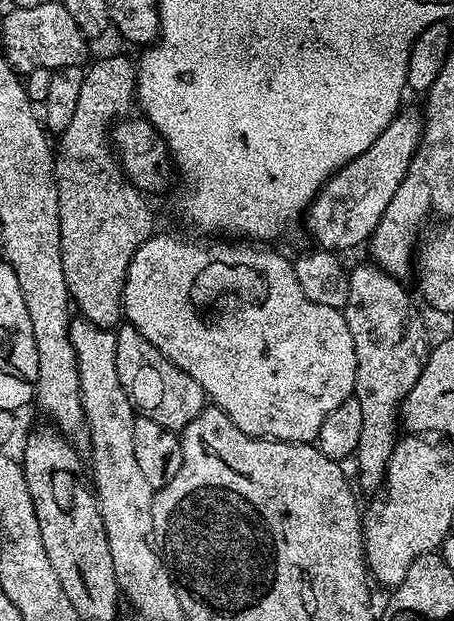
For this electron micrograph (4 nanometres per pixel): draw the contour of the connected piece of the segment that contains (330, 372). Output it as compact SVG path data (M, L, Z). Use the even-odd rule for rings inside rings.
M151 235L151 237L135 252L129 264L129 270L127 271L127 281L125 282L125 290L123 291L123 316L125 317L126 323L131 324L149 342L153 342L153 346L157 346L157 350L161 355L169 362L173 362L173 366L177 366L185 374L189 374L189 378L193 378L193 382L197 382L197 386L201 386L204 397L206 397L214 407L221 409L245 434L265 440L284 440L286 444L306 444L314 441L321 430L321 422L325 422L325 417L332 413L333 410L337 410L337 406L341 406L341 402L352 399L355 390L355 379L357 378L357 350L353 342L353 334L349 334L349 326L345 322L345 318L340 309L334 308L333 306L321 306L317 302L305 298L305 290L301 290L301 282L297 282L297 278L295 277L294 263L292 263L290 259L286 260L281 253L274 252L274 250L271 249L274 247L260 246L255 242L232 242L227 238L219 239L223 240L217 241L216 244L198 244L195 240L182 240L179 236Z

